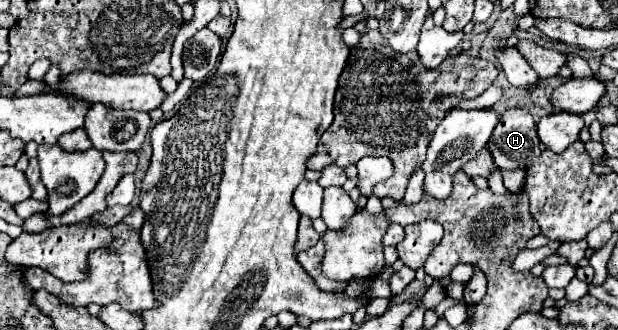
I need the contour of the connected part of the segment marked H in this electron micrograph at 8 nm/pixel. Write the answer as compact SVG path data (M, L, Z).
M508 109L496 125L488 147L500 169L528 169L540 155L536 123L526 109Z

